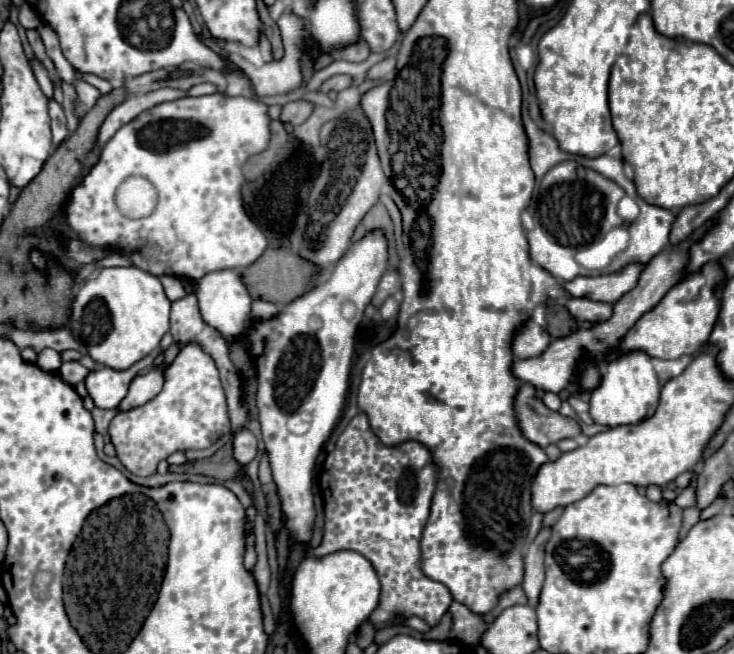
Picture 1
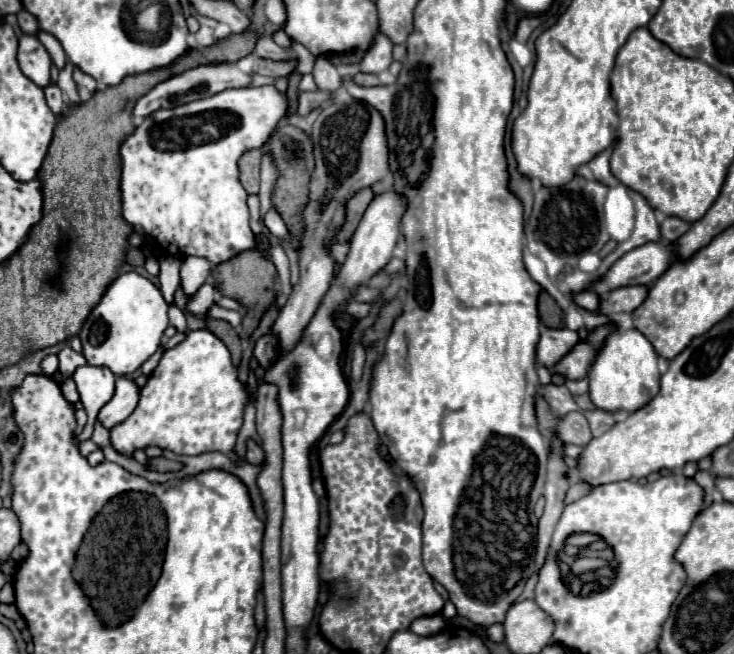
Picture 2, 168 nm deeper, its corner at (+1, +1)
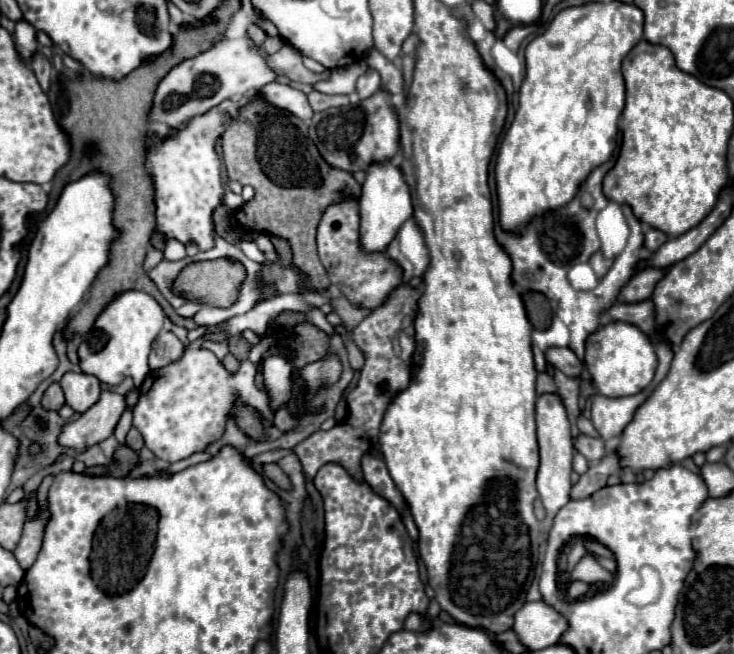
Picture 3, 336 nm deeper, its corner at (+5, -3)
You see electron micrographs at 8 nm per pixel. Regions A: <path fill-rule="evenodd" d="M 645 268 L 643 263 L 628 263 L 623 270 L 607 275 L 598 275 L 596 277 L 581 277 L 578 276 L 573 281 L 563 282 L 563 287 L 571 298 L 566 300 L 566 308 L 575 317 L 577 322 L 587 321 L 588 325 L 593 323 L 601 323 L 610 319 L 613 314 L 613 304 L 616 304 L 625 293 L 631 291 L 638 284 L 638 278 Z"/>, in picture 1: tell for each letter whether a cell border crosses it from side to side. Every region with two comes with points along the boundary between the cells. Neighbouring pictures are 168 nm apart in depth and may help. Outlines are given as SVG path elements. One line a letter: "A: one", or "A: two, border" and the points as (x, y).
A: two, border (571, 297), (583, 296), (593, 300), (613, 303)

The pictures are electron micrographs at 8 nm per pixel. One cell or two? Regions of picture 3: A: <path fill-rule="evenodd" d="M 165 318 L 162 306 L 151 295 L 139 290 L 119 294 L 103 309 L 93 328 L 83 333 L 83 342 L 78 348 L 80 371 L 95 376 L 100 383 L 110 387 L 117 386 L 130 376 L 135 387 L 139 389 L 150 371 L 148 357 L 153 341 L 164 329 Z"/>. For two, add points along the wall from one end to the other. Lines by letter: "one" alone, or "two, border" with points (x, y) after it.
A: one

